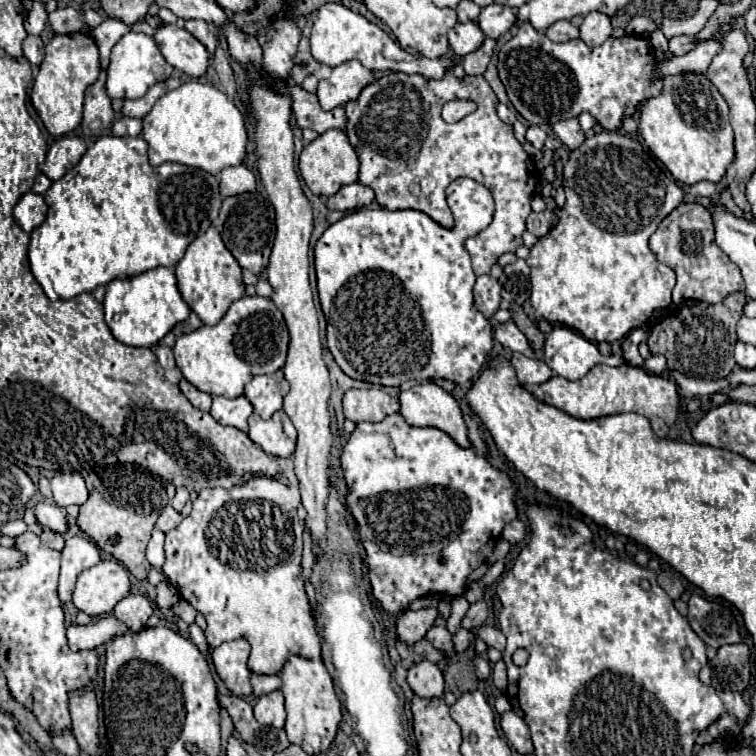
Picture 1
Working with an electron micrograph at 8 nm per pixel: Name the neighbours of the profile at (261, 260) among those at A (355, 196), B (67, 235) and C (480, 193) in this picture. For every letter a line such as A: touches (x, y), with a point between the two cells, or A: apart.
A: apart
B: touches (219, 210)
C: apart

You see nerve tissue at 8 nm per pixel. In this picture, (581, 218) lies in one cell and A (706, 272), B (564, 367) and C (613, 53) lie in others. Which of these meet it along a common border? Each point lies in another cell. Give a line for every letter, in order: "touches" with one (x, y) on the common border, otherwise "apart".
A: touches (657, 257)
B: touches (576, 331)
C: touches (610, 130)

